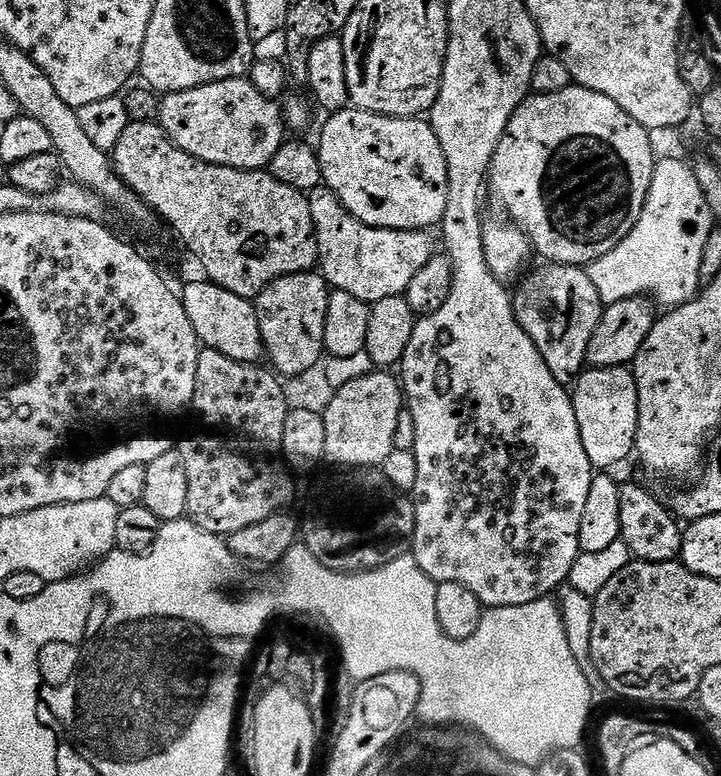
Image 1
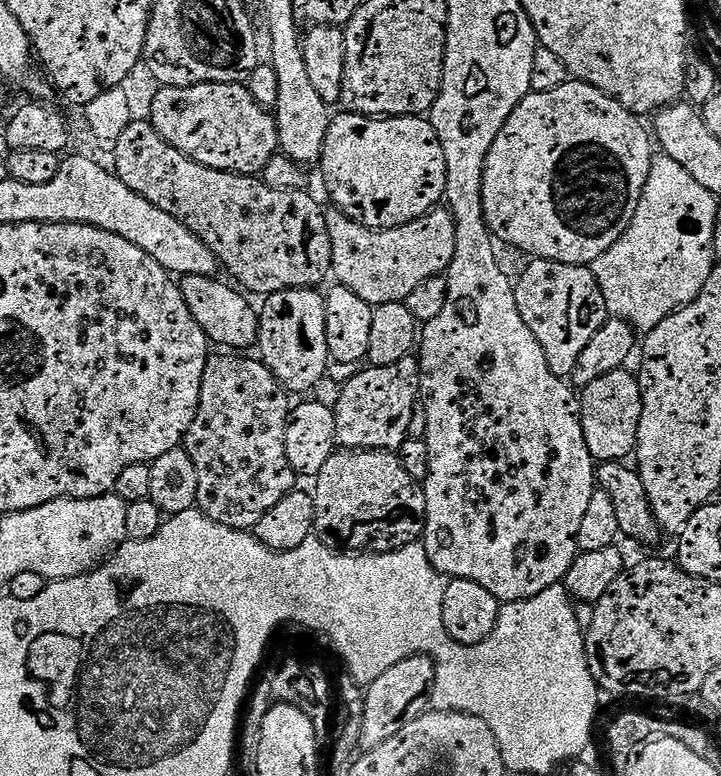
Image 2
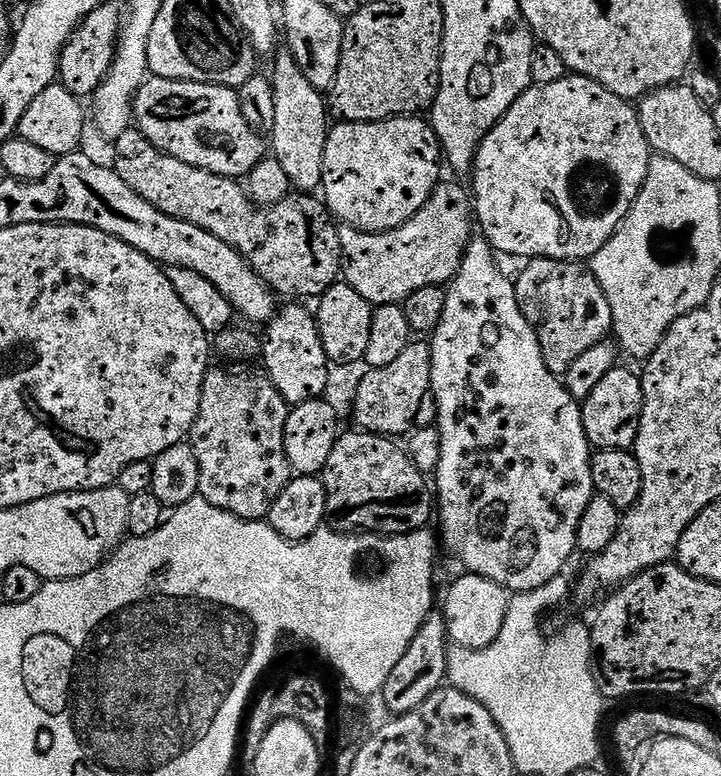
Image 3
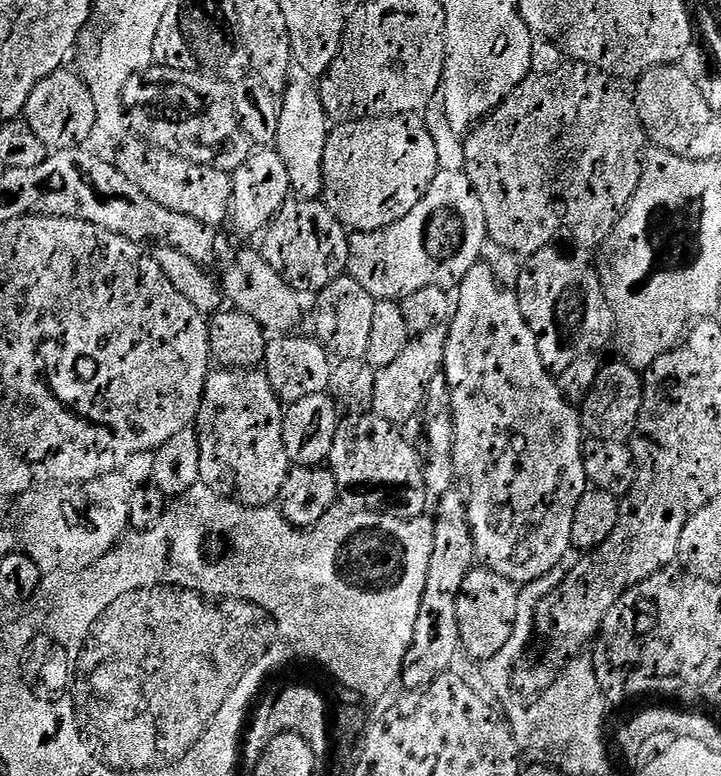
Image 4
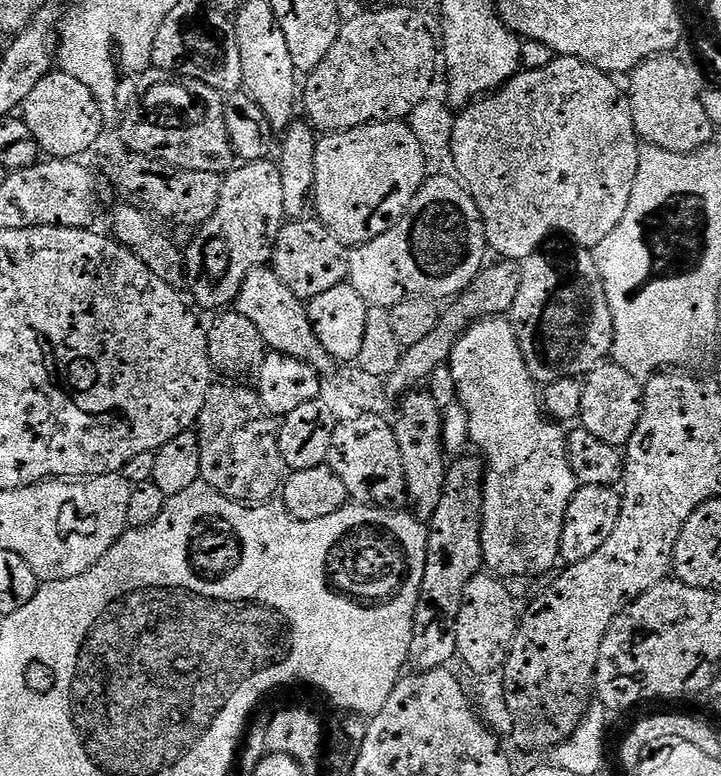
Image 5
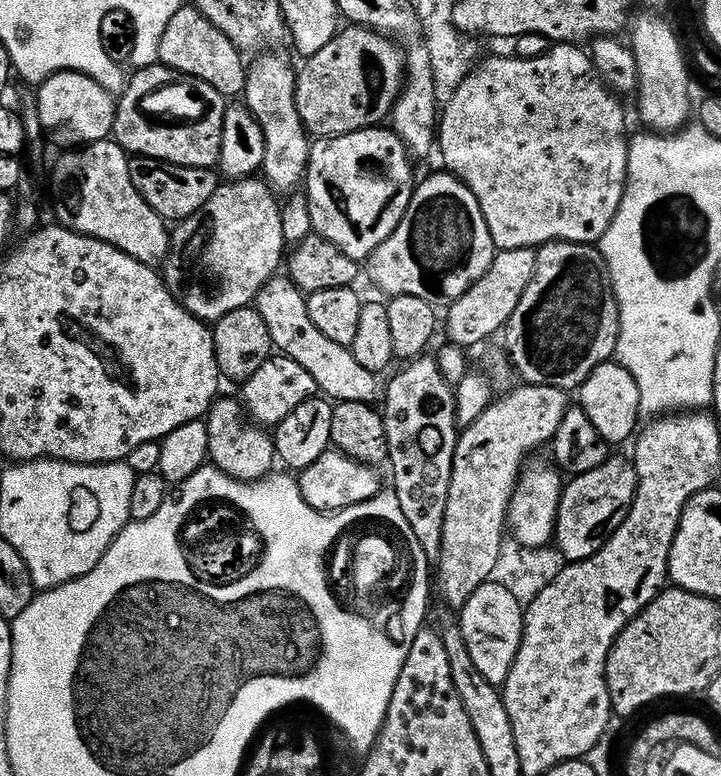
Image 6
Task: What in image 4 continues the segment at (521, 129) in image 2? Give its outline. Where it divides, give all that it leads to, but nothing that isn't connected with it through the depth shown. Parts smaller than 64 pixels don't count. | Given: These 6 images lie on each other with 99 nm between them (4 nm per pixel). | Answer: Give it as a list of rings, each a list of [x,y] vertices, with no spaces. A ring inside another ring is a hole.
[[[564,62],[561,67],[554,71],[552,74],[542,74],[541,76],[535,76],[535,75],[529,75],[527,80],[524,80],[520,85],[513,90],[505,100],[498,105],[498,107],[495,108],[494,111],[492,111],[491,114],[488,116],[485,116],[483,120],[480,121],[479,124],[475,125],[463,137],[464,140],[464,164],[462,164],[463,171],[467,172],[468,177],[470,178],[470,182],[474,186],[474,190],[478,194],[478,198],[482,202],[482,214],[486,214],[486,226],[488,227],[488,238],[489,241],[494,245],[497,244],[500,248],[505,248],[508,252],[517,252],[518,255],[520,255],[520,258],[527,258],[529,256],[532,256],[537,252],[538,250],[542,250],[543,248],[549,247],[549,244],[551,242],[556,242],[556,239],[559,238],[560,235],[563,234],[563,232],[568,232],[572,228],[572,222],[576,221],[578,216],[577,214],[572,211],[576,210],[578,208],[582,208],[582,220],[578,221],[576,226],[576,230],[574,232],[574,238],[577,242],[577,244],[582,247],[579,249],[582,250],[588,250],[584,248],[592,248],[592,250],[599,249],[600,245],[604,243],[605,240],[607,240],[609,234],[614,230],[614,226],[616,223],[620,221],[620,216],[622,213],[626,210],[626,206],[630,202],[630,198],[634,198],[634,190],[638,190],[638,182],[642,178],[642,170],[644,169],[644,153],[646,151],[646,137],[644,134],[644,127],[642,126],[642,122],[638,118],[638,114],[636,113],[636,102],[635,99],[631,95],[628,96],[626,93],[623,92],[622,89],[619,88],[616,84],[617,81],[613,79],[609,73],[606,73],[601,70],[601,68],[595,68],[594,66],[590,66],[589,64],[581,64],[579,62]]]

